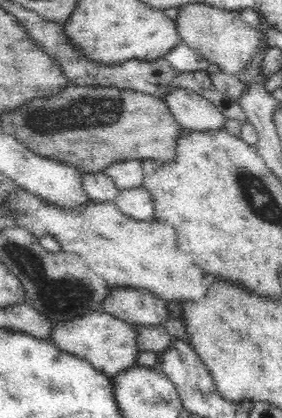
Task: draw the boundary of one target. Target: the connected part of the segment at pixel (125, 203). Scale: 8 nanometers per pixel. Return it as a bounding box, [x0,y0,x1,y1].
[113,186,157,221]

